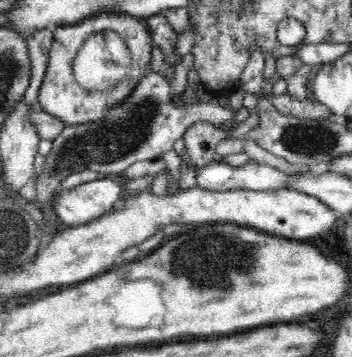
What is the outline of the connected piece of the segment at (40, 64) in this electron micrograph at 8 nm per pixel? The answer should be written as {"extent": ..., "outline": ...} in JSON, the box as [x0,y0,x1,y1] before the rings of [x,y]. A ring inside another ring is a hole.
{"extent":[24,28,53,111],"outline":[[[42,28],[26,36],[31,70],[29,86],[25,90],[24,99],[33,111],[38,110],[38,92],[46,75],[53,37],[53,28]]]}

